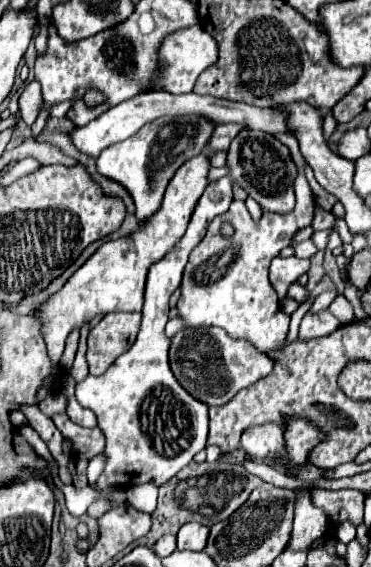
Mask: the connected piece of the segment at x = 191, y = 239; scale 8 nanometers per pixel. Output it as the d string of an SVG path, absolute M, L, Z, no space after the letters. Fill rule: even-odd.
M222 177L204 189L198 205L194 207L186 233L180 237L174 249L162 257L162 261L156 261L148 269L142 327L138 339L124 355L120 355L110 365L106 373L98 377L88 375L76 385L78 403L96 413L98 427L106 437L108 461L100 479L96 481L96 485L92 485L94 489L104 489L112 483L130 487L146 481L164 485L172 475L186 467L198 451L206 447L208 407L202 405L202 401L194 401L194 397L190 397L190 393L186 393L186 389L182 389L182 385L174 377L168 361L170 339L164 335L164 325L168 321L168 299L180 285L190 251L202 241L210 221L216 215L226 213L230 203L230 177Z

